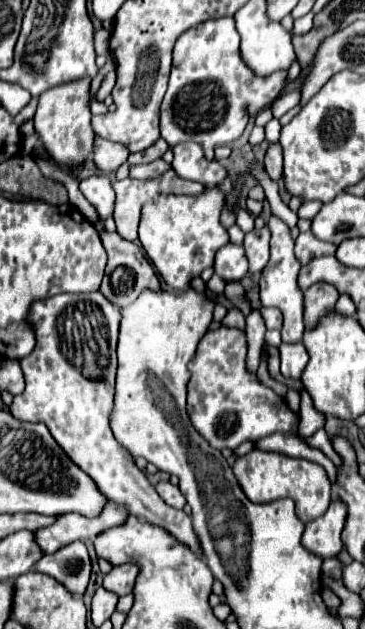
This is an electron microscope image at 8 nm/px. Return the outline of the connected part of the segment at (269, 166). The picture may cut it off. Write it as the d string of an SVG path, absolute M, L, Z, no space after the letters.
M280 142L268 144L266 156L264 156L264 166L266 166L266 172L270 174L270 178L274 178L274 180L282 178L282 146L280 146Z

